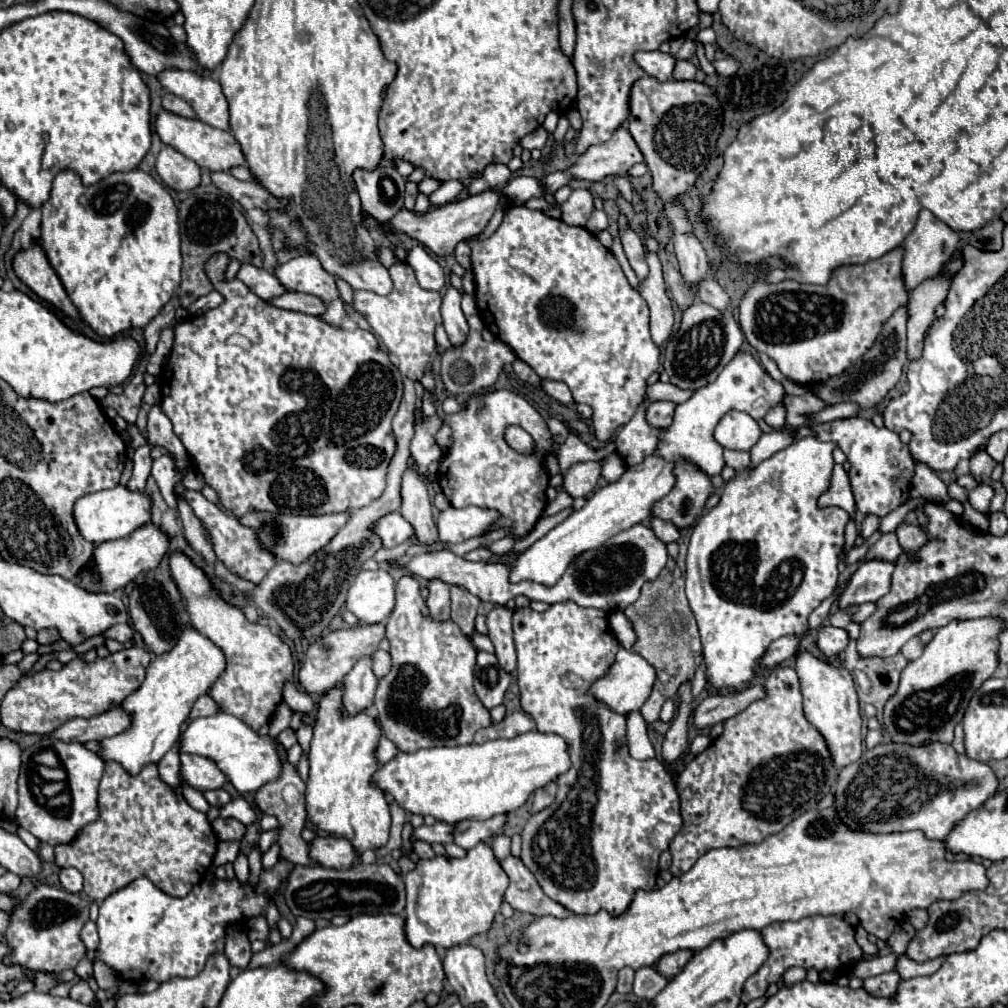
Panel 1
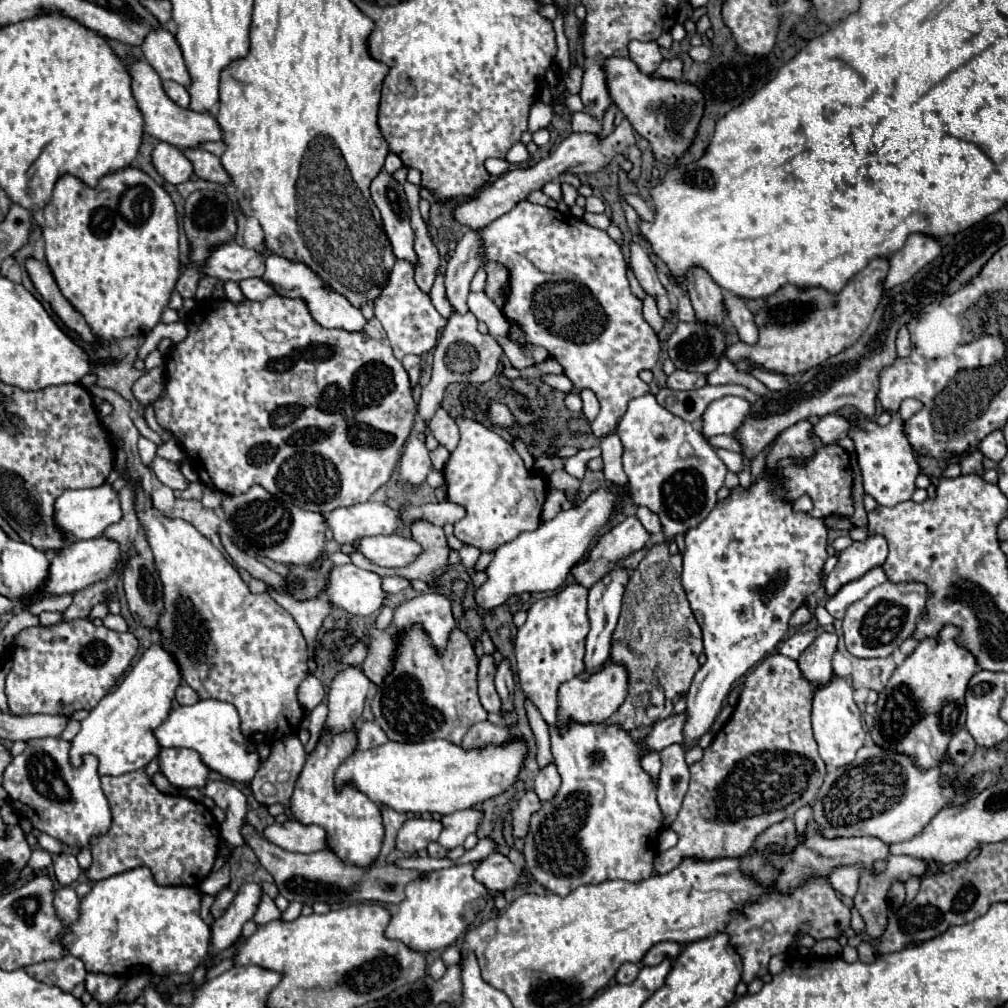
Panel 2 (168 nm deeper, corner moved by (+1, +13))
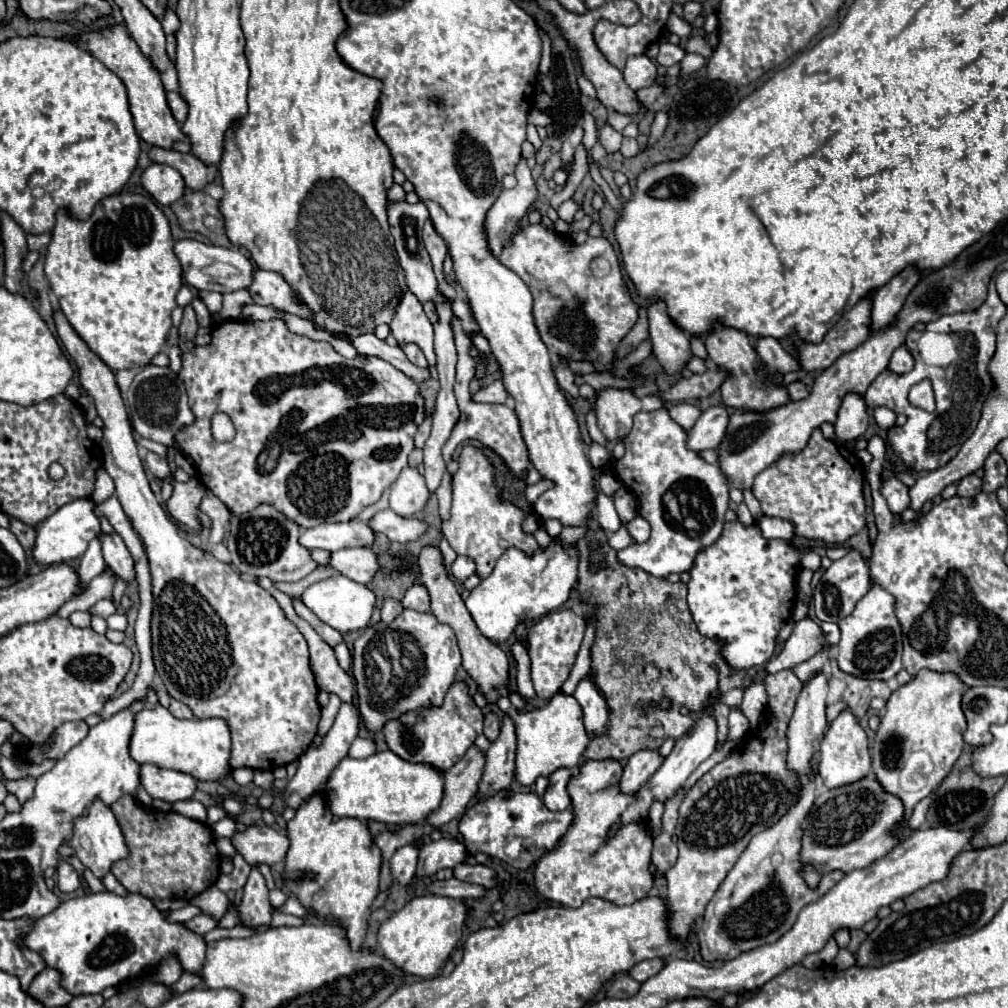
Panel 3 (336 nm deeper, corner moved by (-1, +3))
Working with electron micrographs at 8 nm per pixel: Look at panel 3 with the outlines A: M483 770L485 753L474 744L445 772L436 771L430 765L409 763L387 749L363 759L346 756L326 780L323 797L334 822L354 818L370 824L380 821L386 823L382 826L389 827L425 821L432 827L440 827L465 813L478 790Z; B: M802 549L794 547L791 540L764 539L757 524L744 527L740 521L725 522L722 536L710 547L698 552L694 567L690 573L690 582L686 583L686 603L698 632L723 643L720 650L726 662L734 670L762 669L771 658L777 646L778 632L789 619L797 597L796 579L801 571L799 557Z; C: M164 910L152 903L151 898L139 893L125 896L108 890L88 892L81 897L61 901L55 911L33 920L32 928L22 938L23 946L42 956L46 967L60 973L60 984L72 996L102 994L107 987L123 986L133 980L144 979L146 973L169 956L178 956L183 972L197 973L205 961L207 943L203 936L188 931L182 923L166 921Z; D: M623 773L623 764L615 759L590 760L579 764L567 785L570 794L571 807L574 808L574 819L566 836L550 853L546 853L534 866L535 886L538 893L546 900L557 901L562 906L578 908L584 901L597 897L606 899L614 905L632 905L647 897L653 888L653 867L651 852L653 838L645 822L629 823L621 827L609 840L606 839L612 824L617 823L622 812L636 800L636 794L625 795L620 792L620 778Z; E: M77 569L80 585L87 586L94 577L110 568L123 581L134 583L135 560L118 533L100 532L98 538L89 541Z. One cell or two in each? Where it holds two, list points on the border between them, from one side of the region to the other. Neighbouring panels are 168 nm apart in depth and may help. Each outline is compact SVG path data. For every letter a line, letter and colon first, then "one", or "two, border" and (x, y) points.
A: two, border (444, 772), (442, 795), (439, 804), (425, 820)
B: one
C: one
D: one
E: two, border (97, 538), (101, 553), (107, 567)

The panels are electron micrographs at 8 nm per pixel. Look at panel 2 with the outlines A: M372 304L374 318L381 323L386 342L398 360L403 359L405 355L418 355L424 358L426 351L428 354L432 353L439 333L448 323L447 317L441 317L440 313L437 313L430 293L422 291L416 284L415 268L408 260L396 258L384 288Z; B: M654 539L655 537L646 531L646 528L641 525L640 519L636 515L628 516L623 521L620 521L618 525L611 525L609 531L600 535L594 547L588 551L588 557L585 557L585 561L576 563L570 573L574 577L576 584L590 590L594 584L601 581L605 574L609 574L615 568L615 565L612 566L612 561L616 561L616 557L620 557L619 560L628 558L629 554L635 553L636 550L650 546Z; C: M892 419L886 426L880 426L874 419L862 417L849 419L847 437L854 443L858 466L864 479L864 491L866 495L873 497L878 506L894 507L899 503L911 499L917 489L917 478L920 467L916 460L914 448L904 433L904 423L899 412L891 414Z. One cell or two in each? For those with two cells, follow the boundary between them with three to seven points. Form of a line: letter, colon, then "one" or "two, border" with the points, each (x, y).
A: one
B: one
C: one

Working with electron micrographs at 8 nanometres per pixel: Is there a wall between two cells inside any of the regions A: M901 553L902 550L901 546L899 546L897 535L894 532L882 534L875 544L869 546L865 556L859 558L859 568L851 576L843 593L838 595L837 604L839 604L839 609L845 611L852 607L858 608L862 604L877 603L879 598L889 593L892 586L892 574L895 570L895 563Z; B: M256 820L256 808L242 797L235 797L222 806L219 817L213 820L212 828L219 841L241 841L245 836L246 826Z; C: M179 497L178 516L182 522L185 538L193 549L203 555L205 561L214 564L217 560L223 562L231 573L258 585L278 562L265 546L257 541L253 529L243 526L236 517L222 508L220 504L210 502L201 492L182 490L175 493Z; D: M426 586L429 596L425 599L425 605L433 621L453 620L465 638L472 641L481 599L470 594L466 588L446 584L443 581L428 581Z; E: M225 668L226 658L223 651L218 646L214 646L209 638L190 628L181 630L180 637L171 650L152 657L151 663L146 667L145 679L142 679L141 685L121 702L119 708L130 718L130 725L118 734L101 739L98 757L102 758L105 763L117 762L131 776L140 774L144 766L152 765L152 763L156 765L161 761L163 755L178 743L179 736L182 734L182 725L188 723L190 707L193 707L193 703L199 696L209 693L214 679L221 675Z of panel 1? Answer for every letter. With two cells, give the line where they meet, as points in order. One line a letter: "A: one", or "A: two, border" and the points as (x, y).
A: two, border (894, 563), (884, 560), (868, 560), (859, 564)
B: two, border (219, 817), (225, 819), (232, 816), (246, 825)
C: two, border (179, 498), (203, 522), (217, 559)
D: two, border (450, 585), (449, 602), (450, 618)
E: one

